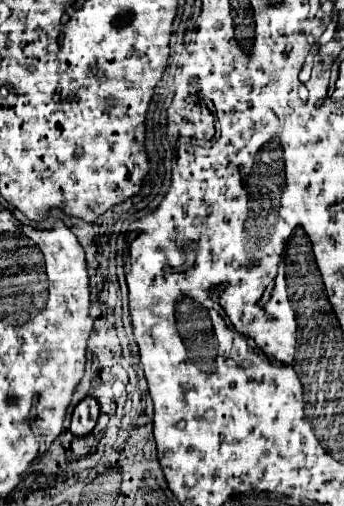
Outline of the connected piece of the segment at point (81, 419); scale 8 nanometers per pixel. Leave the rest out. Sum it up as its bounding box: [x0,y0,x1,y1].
[71,397,99,437]

